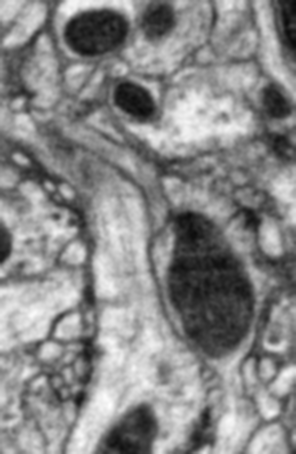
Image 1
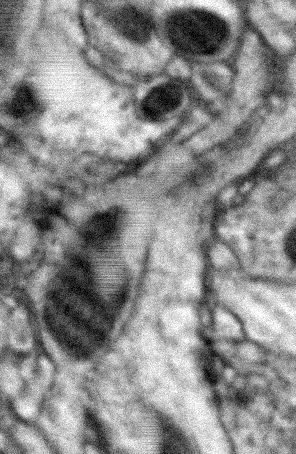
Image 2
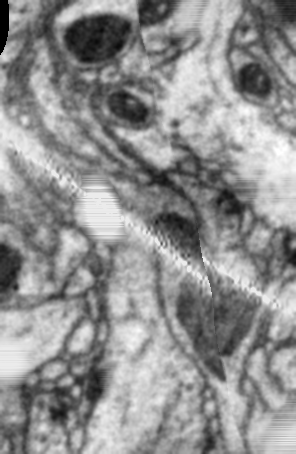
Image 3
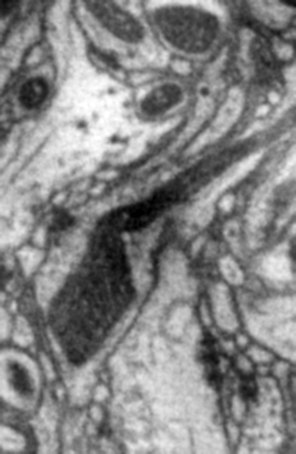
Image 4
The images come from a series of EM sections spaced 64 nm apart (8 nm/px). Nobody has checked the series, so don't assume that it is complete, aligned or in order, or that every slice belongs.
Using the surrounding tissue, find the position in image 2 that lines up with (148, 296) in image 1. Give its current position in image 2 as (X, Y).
(147, 296)

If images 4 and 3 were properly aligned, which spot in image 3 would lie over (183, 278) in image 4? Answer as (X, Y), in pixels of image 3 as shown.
(123, 295)

